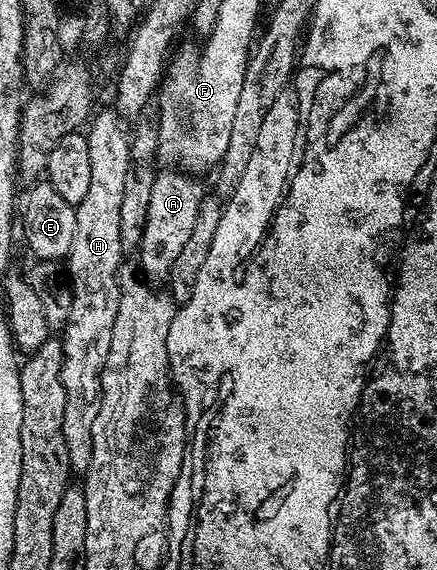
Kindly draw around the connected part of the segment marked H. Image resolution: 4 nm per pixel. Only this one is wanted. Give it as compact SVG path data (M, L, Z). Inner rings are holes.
M99 111L86 131L91 182L86 197L75 206L74 245L66 260L74 305L70 309L70 321L62 332L62 389L66 389L62 437L66 437L66 453L70 453L70 465L76 473L87 472L92 463L94 420L98 418L102 376L110 353L110 337L114 337L114 320L118 318L120 262L126 259L122 249L122 188L130 169L130 131L124 128L126 120L119 111Z

